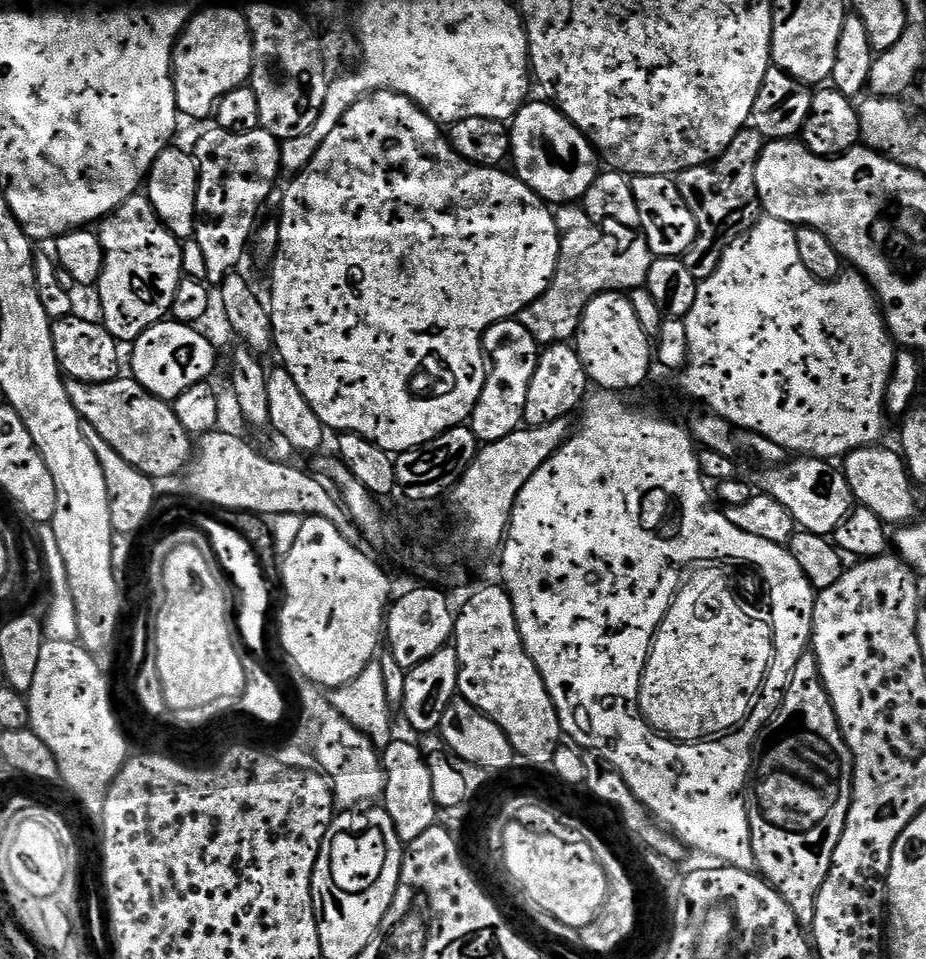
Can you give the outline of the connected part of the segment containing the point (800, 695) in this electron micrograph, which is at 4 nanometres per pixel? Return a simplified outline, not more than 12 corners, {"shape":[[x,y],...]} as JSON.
{"shape":[[810,654],[752,754],[755,871],[811,926],[852,755]]}

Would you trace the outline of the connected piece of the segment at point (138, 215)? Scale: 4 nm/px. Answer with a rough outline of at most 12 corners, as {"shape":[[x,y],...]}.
{"shape":[[144,194],[105,216],[102,323],[131,342],[171,313],[181,241]]}

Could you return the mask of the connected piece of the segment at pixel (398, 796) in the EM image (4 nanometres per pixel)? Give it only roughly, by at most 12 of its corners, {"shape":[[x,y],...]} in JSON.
{"shape":[[382,749],[384,795],[401,844],[437,827],[425,753]]}

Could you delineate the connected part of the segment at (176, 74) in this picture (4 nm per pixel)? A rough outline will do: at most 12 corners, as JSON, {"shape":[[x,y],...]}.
{"shape":[[236,8],[188,21],[172,57],[176,111],[209,119],[252,79]]}

